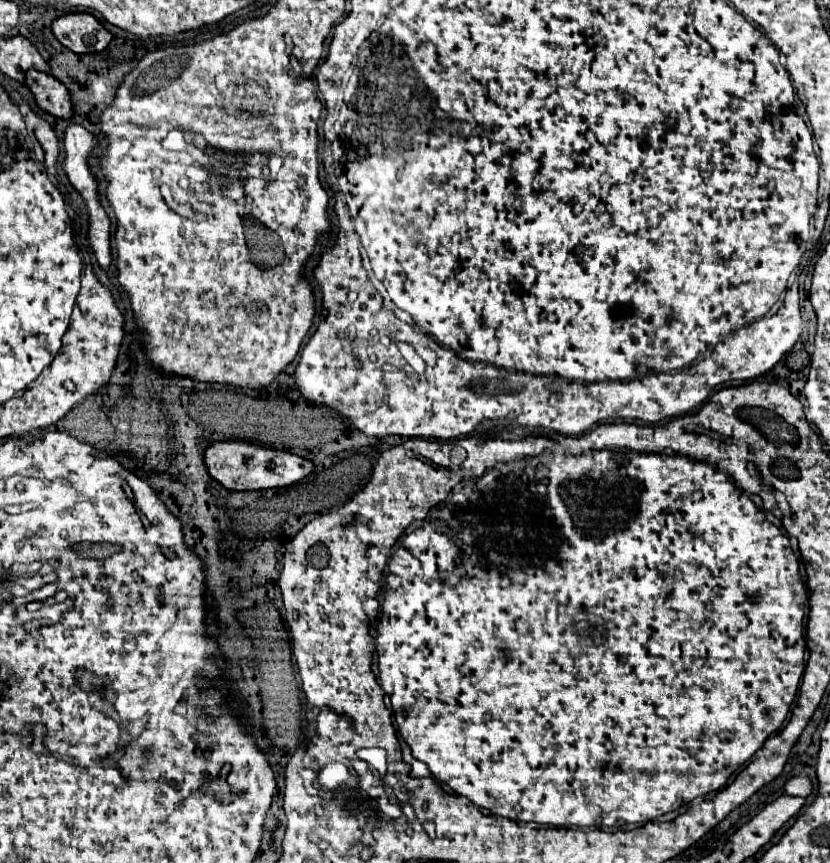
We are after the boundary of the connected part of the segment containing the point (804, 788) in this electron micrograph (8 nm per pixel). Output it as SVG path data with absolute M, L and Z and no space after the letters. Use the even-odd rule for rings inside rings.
M795 776L785 782L785 794L789 796L809 796L811 794L811 780L807 776Z

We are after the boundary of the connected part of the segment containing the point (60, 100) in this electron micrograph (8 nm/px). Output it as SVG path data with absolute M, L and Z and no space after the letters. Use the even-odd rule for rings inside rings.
M31 70L27 74L25 84L31 88L39 108L49 112L55 118L69 120L73 116L73 104L71 104L71 94L69 90L53 76L45 72L35 72Z

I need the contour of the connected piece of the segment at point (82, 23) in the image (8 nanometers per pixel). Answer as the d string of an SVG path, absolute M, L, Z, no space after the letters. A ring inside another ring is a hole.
M87 12L65 14L57 18L51 28L55 38L77 54L101 52L113 40L111 32L93 14Z

